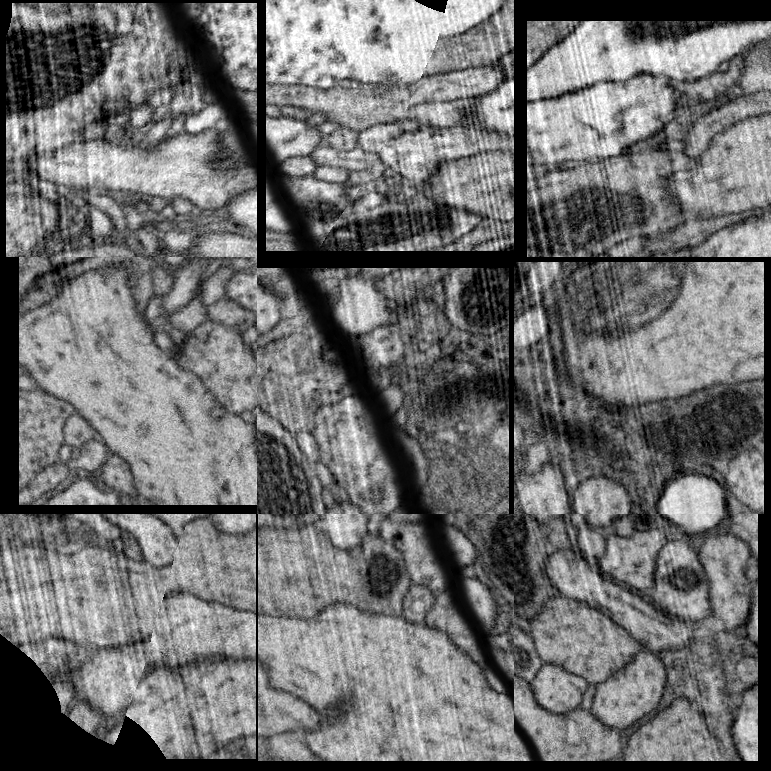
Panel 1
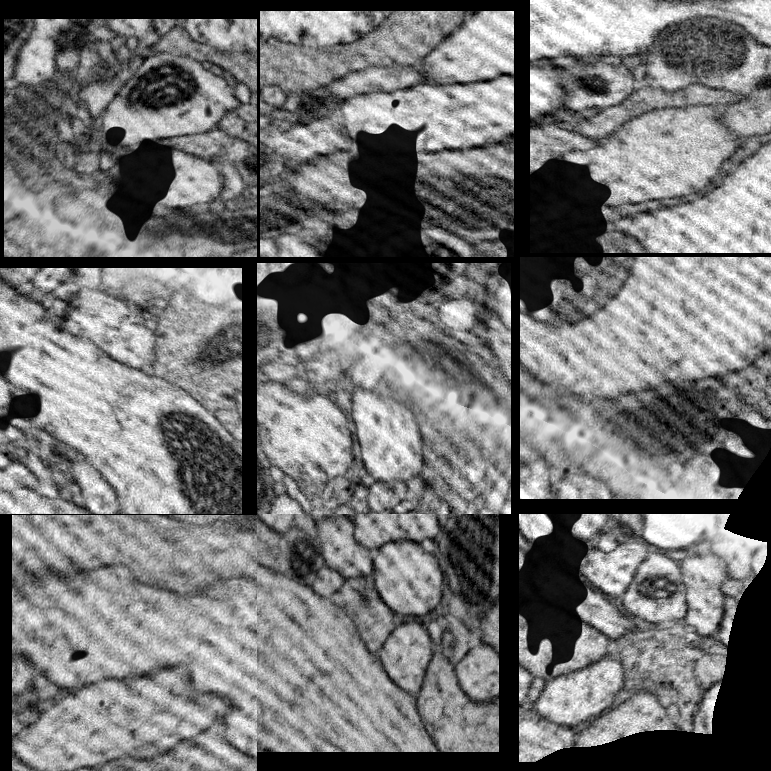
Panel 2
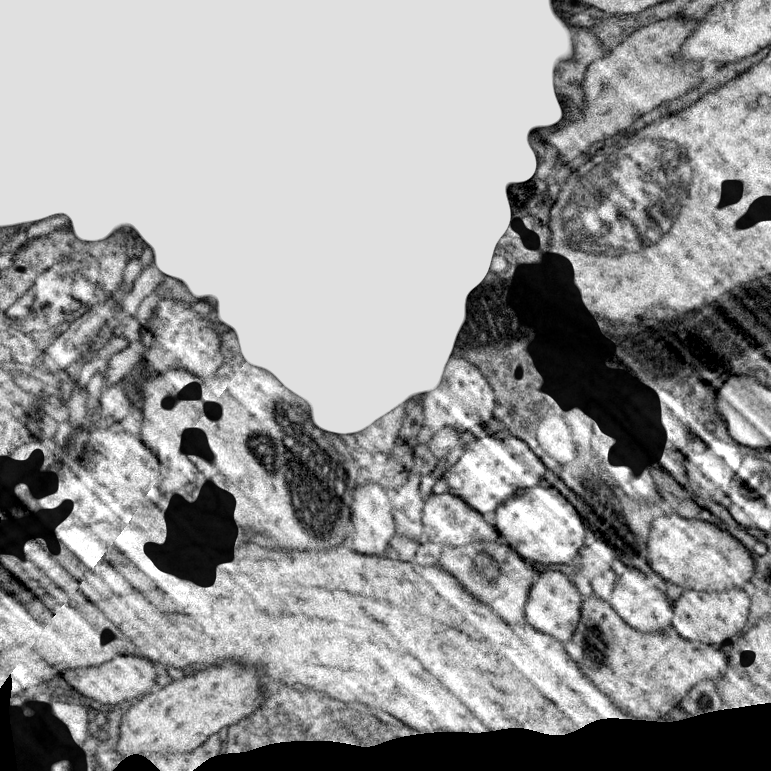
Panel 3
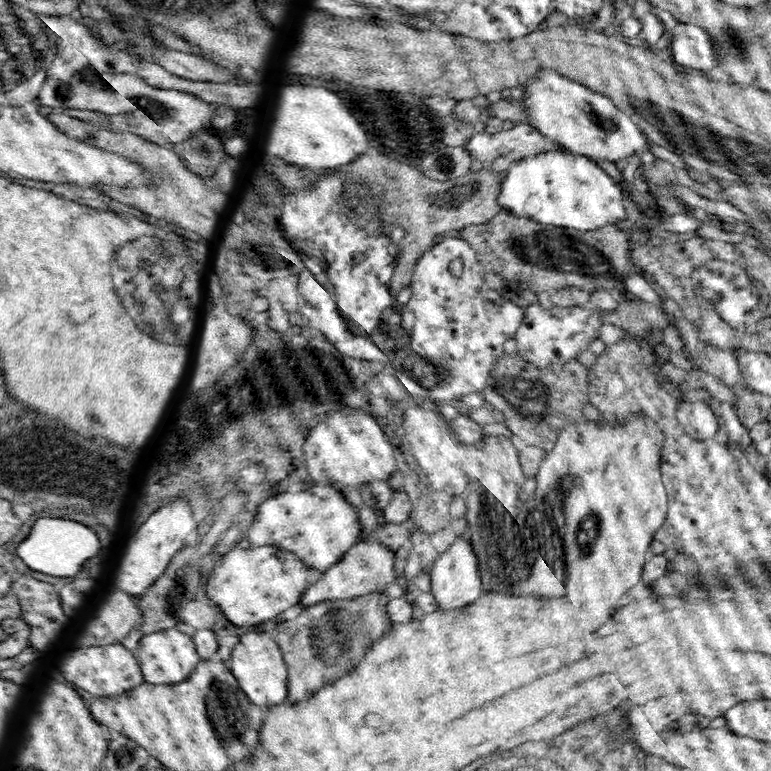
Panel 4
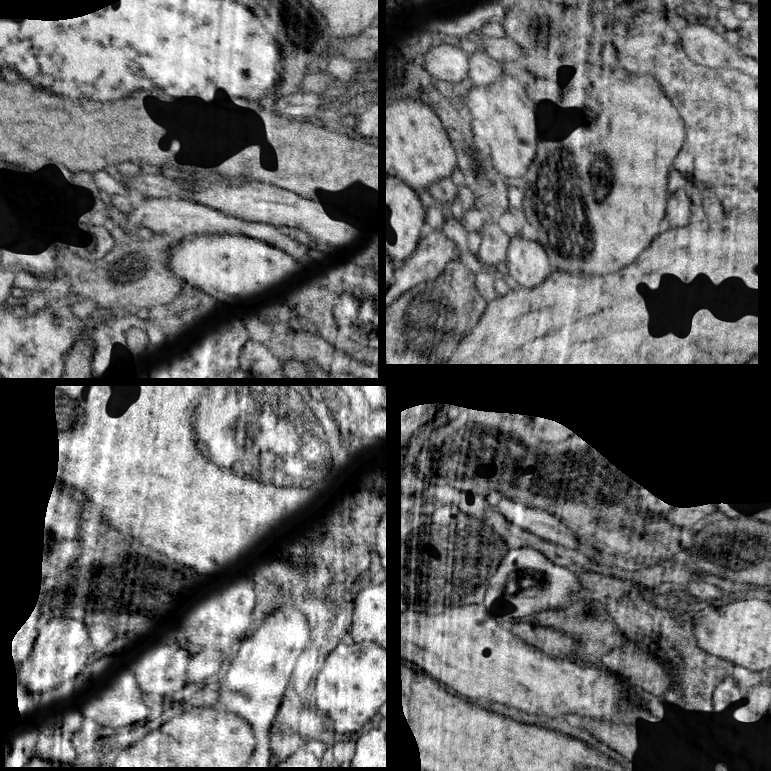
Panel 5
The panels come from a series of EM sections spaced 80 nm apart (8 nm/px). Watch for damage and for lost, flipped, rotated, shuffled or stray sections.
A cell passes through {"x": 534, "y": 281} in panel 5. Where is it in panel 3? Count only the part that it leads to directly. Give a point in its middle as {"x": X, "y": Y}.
{"x": 373, "y": 518}

